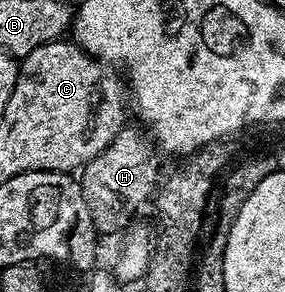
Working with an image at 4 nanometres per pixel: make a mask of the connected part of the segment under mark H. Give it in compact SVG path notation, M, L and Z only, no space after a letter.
M126 125L117 134L115 141L103 149L103 153L96 155L79 171L83 199L90 210L91 221L95 221L95 229L102 236L113 235L116 231L124 232L134 222L133 214L148 199L150 202L154 198L159 187L158 152L150 136L140 126L137 127Z

